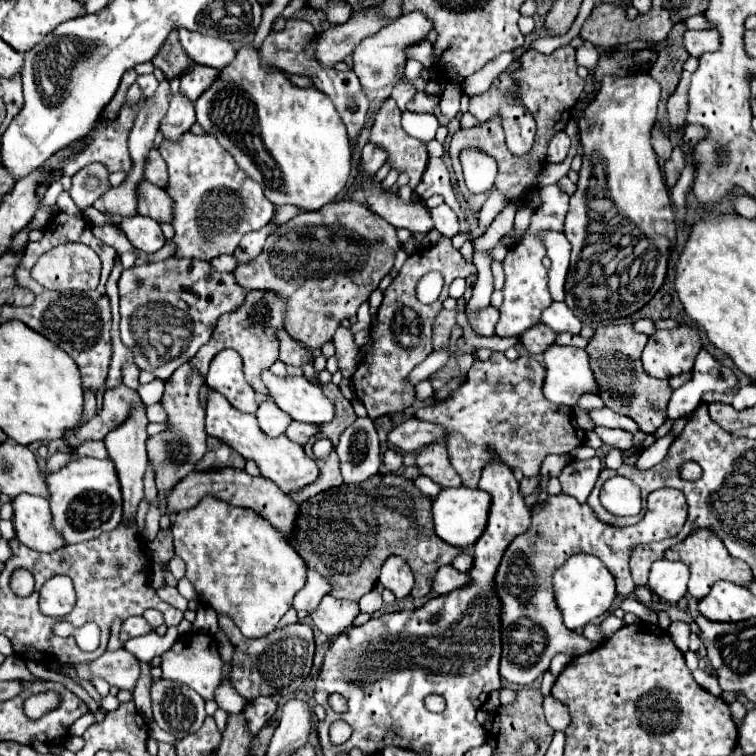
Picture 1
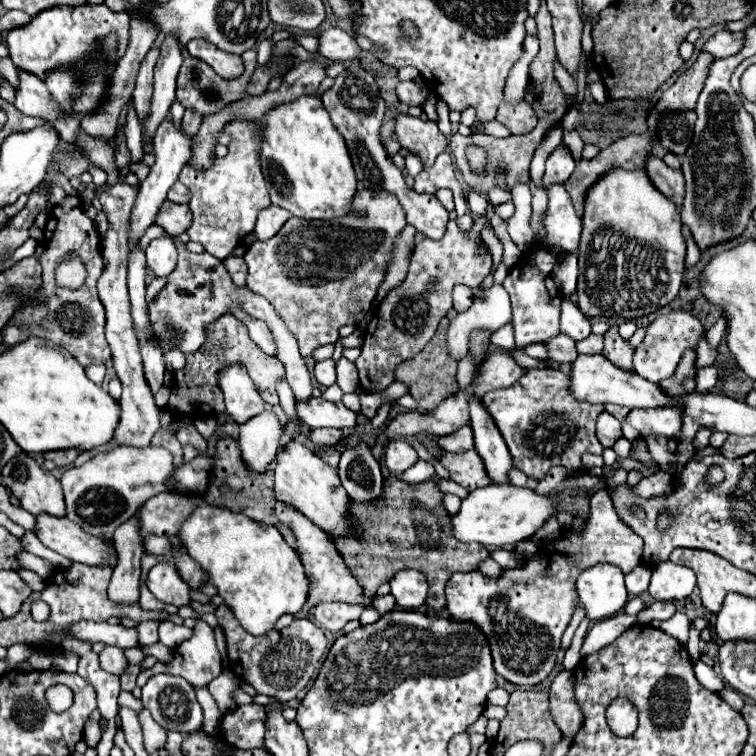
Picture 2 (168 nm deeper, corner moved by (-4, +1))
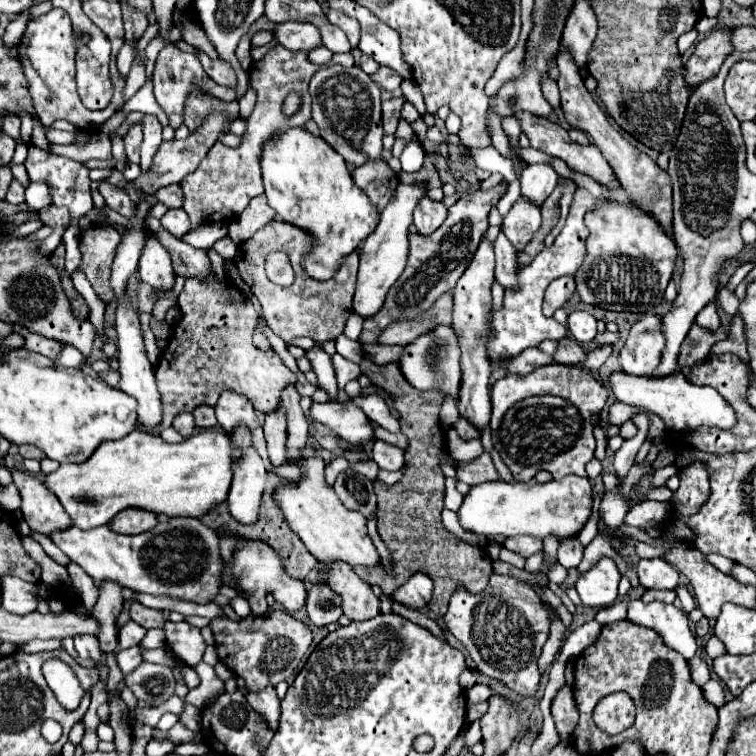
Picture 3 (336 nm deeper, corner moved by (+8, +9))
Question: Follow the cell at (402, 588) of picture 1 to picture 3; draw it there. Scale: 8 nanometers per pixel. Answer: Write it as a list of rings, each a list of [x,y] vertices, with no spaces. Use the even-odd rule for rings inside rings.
[[[420,571],[412,573],[410,579],[390,595],[390,599],[394,603],[402,603],[412,609],[424,607],[430,597],[432,597],[432,581],[428,579],[428,575],[424,575]]]

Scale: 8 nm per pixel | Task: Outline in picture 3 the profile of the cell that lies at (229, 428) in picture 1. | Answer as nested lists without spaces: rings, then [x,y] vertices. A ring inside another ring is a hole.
[[[320,455],[300,457],[294,461],[302,471],[298,481],[278,485],[272,493],[280,511],[284,513],[290,529],[304,541],[306,549],[322,563],[328,561],[346,561],[350,567],[366,565],[374,567],[380,561],[380,555],[366,531],[366,519],[360,511],[352,511],[342,505],[334,489],[326,483],[324,477],[324,459]]]

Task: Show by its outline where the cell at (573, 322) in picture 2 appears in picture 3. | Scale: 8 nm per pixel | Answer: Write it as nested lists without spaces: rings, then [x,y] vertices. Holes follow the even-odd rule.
[[[572,311],[568,315],[568,331],[580,343],[590,343],[596,335],[596,319],[586,311]]]

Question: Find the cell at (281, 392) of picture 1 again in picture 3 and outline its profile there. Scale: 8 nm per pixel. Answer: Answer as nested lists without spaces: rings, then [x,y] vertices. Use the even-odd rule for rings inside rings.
[[[312,403],[310,417],[356,445],[364,445],[374,437],[364,411],[358,409],[354,403]]]

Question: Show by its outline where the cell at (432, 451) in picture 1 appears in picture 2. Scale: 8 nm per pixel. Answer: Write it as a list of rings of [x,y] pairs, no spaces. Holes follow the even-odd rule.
[[[474,449],[466,453],[444,453],[440,461],[450,471],[452,481],[456,481],[468,491],[474,491],[478,487],[486,487],[492,483],[492,479],[488,479],[488,473],[484,471],[484,463],[480,455]]]

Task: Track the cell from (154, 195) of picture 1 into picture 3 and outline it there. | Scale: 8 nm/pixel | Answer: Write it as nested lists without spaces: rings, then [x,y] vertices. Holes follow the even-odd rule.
[[[168,209],[164,213],[164,217],[160,219],[162,227],[166,231],[170,231],[174,237],[182,237],[184,233],[190,231],[190,223],[188,223],[188,215],[182,209]]]

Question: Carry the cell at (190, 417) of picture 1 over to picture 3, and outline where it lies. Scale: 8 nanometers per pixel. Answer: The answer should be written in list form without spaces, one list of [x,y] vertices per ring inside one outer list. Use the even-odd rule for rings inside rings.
[[[180,413],[174,417],[172,427],[182,435],[182,437],[190,437],[194,433],[194,417],[190,413]]]

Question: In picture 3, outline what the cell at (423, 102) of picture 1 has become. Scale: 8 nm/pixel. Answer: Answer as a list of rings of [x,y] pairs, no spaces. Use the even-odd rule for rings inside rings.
[[[380,67],[380,69],[378,69],[376,73],[372,73],[370,77],[372,77],[374,83],[378,83],[382,89],[388,89],[388,91],[398,89],[400,83],[402,83],[402,77],[400,77],[396,71],[388,69],[388,67]]]

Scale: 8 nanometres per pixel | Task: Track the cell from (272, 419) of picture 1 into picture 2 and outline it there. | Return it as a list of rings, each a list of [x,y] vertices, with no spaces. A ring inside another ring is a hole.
[[[264,411],[242,423],[238,447],[244,465],[248,465],[248,469],[252,469],[254,473],[266,473],[266,467],[276,457],[280,435],[282,425],[272,411]]]

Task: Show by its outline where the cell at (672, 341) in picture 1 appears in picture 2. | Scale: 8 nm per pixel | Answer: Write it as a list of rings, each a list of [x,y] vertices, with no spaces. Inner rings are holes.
[[[672,311],[668,315],[660,315],[658,319],[654,319],[648,327],[646,327],[646,337],[644,341],[638,345],[638,349],[634,351],[634,371],[652,381],[652,383],[658,383],[662,379],[668,379],[674,375],[676,367],[678,367],[678,361],[680,357],[684,355],[686,349],[696,349],[698,345],[698,339],[702,337],[704,333],[704,327],[702,323],[692,317],[690,313],[684,313],[684,311]]]

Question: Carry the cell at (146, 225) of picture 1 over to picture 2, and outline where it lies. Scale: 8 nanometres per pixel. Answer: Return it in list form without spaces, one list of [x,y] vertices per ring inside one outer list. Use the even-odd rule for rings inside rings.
[[[168,235],[160,237],[160,239],[154,239],[146,249],[148,267],[154,271],[156,277],[170,275],[176,267],[176,257],[178,257],[176,245],[172,243],[172,239]]]

